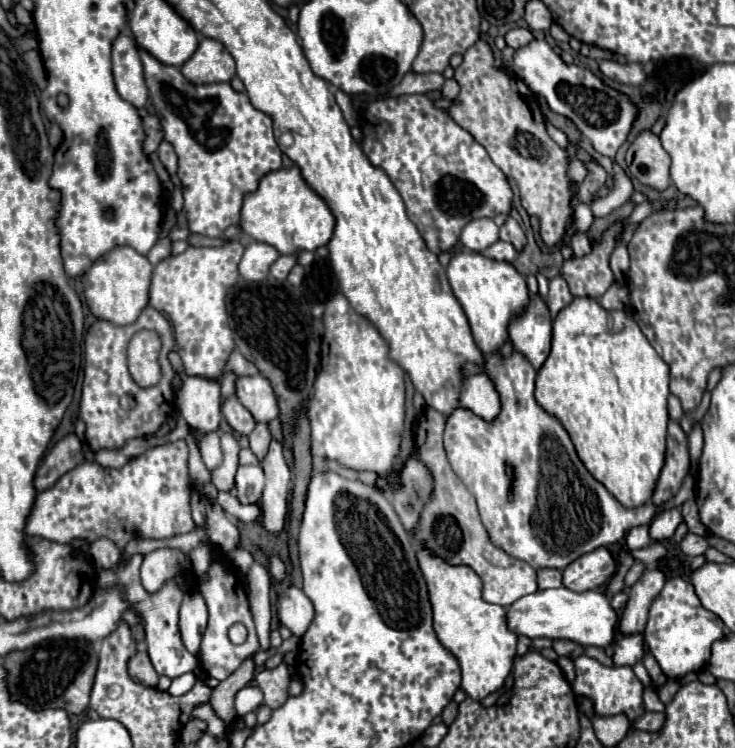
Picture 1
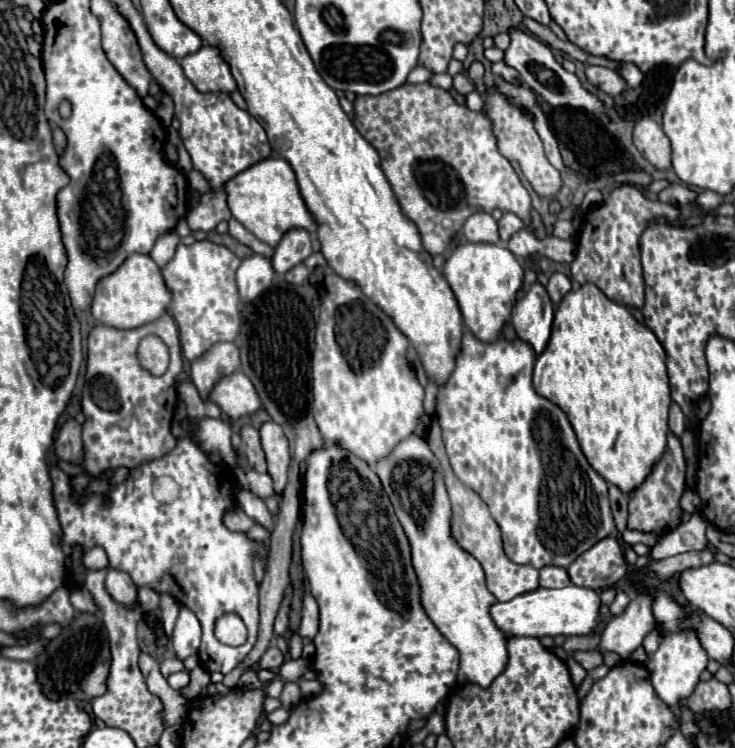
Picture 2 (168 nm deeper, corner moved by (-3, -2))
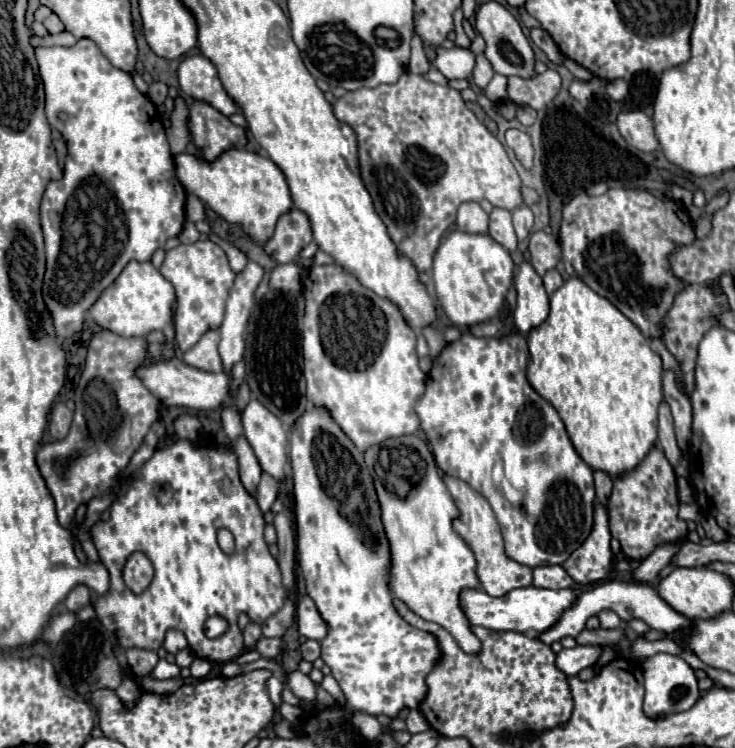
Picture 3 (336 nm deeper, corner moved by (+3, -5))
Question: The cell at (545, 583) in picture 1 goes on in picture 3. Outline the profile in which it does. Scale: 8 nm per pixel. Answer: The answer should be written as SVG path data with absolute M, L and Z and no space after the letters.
M537 566L533 568L533 586L537 588L571 588L573 580L563 566Z

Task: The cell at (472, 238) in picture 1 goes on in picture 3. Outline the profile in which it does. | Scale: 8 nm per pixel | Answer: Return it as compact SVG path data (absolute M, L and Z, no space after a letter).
M465 202L457 212L457 228L471 234L487 234L487 214L477 202Z

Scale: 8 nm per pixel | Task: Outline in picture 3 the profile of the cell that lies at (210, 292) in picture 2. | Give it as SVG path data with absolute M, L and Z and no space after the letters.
M211 240L195 242L195 244L181 244L167 252L163 266L159 268L161 274L173 284L177 294L175 306L175 340L181 352L193 348L201 336L209 330L219 330L225 316L225 300L229 296L229 288L233 286L235 272L229 266L227 254L223 248Z

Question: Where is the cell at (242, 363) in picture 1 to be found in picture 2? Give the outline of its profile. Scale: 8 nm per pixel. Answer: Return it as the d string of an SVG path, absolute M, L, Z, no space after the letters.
M215 343L209 351L205 351L199 359L191 363L191 381L199 389L199 395L203 401L207 401L207 395L215 381L219 377L225 377L239 369L239 349L235 343Z

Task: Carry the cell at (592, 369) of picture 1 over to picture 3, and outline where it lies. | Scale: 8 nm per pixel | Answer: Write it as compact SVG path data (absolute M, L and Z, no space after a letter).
M569 278L551 294L549 300L549 318L527 336L531 354L527 380L535 392L551 402L559 412L575 450L585 464L609 474L611 478L631 472L657 440L657 408L663 402L661 358L649 348L647 338L627 316L579 278Z

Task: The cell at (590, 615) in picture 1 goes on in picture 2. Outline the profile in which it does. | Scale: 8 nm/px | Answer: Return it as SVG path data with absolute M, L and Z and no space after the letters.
M569 585L563 589L537 587L535 591L513 597L505 603L493 603L489 607L491 619L507 635L519 637L545 637L545 635L589 635L595 631L599 619L599 595L593 589Z

